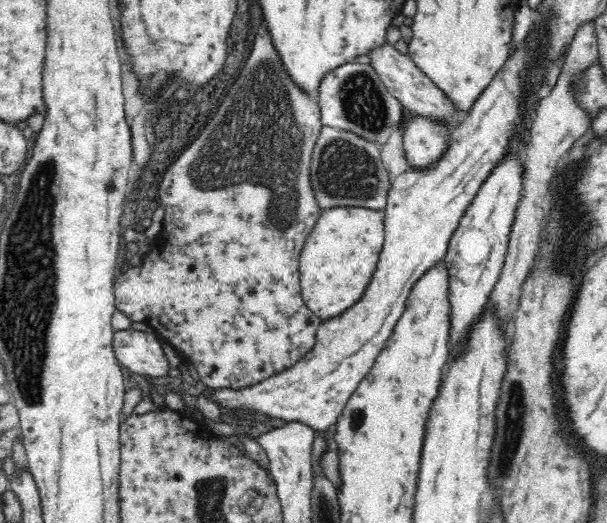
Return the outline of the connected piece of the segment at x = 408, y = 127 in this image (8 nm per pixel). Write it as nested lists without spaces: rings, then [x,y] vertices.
[[[417,115],[403,123],[403,147],[410,167],[425,167],[439,159],[447,149],[450,130],[445,124]]]

